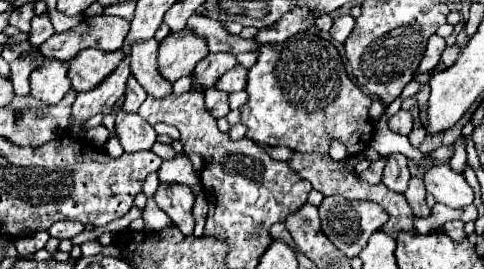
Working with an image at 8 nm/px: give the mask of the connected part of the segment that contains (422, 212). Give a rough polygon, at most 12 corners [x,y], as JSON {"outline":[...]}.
{"outline":[[412,178],[404,192],[414,214],[426,218],[432,208],[426,204],[424,182]]}

